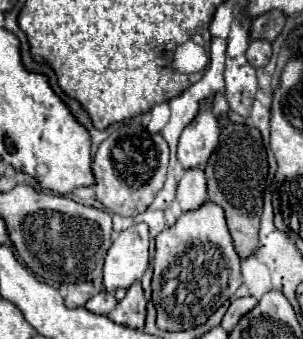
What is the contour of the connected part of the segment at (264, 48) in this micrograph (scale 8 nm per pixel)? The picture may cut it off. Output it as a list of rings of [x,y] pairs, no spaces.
[[[252,40],[246,56],[248,56],[250,64],[254,64],[254,68],[260,68],[260,66],[268,64],[268,60],[272,56],[272,44],[268,40]]]

